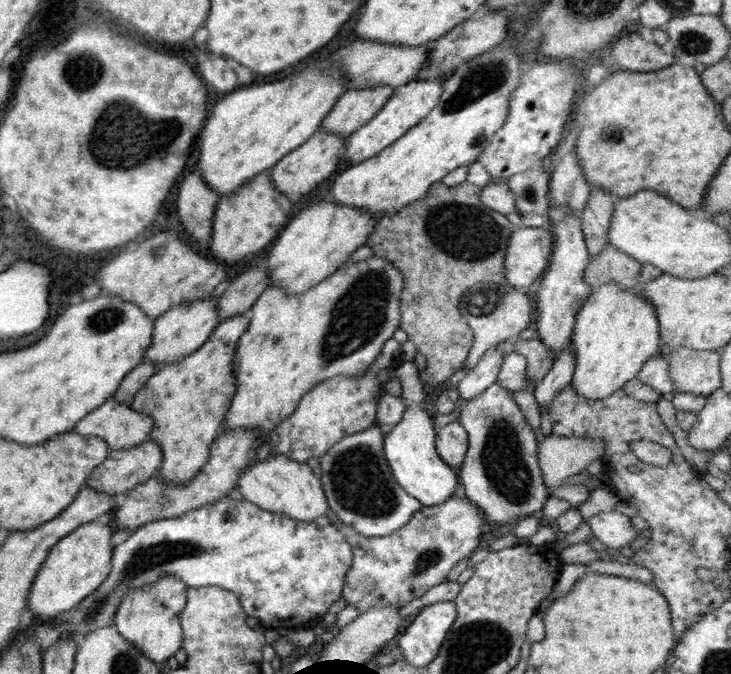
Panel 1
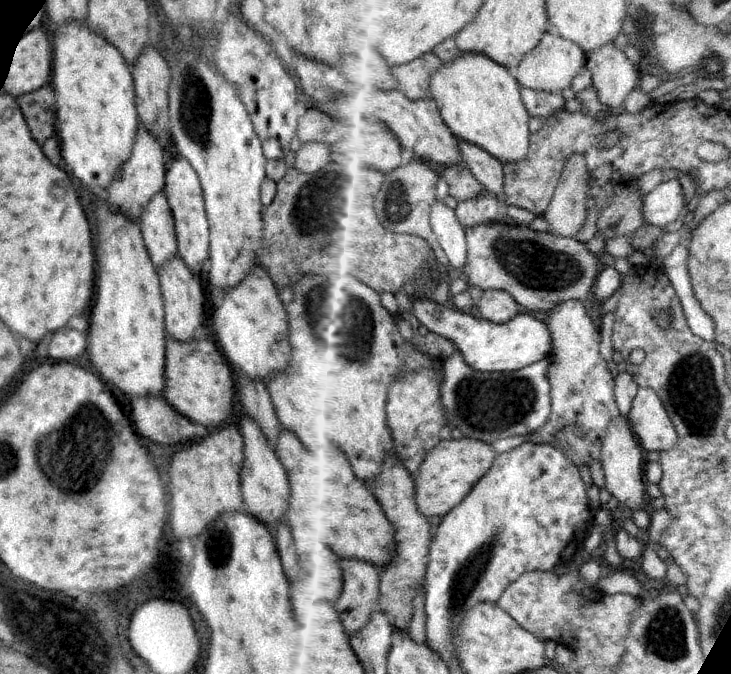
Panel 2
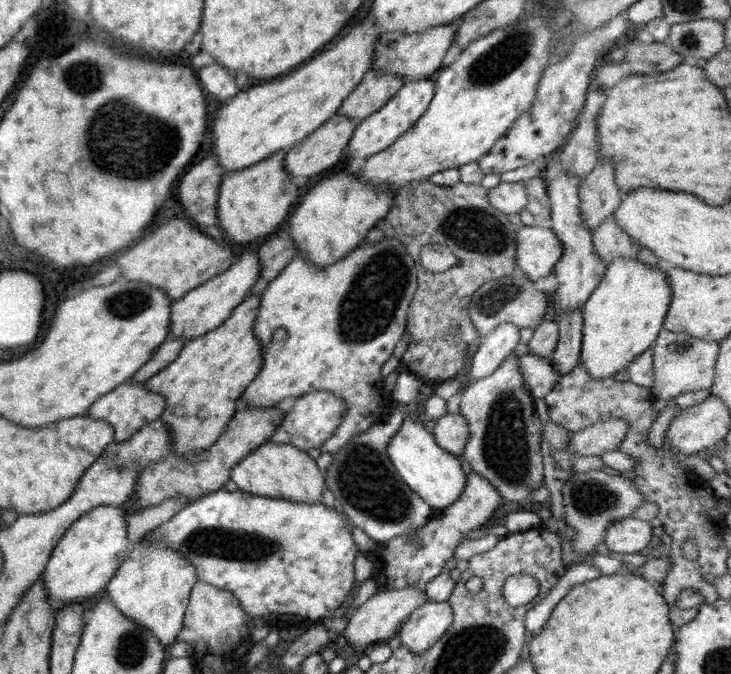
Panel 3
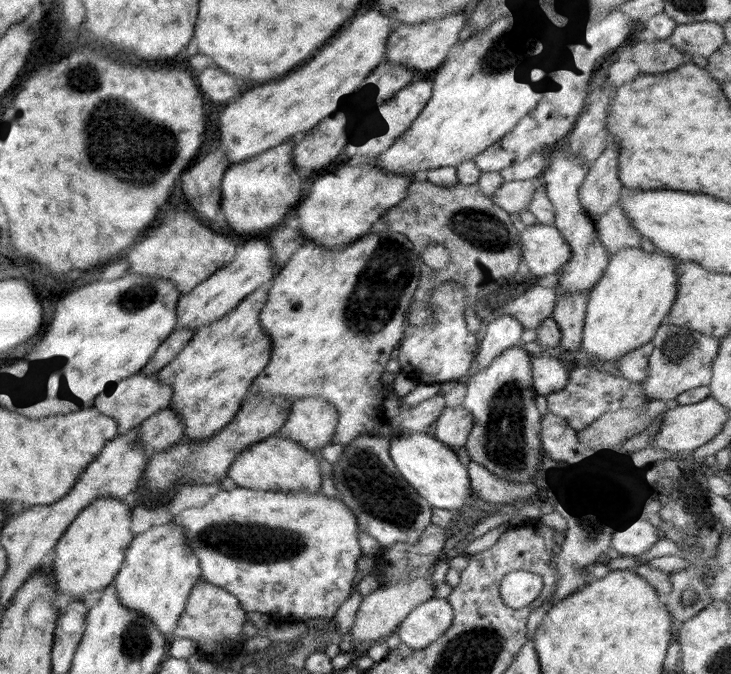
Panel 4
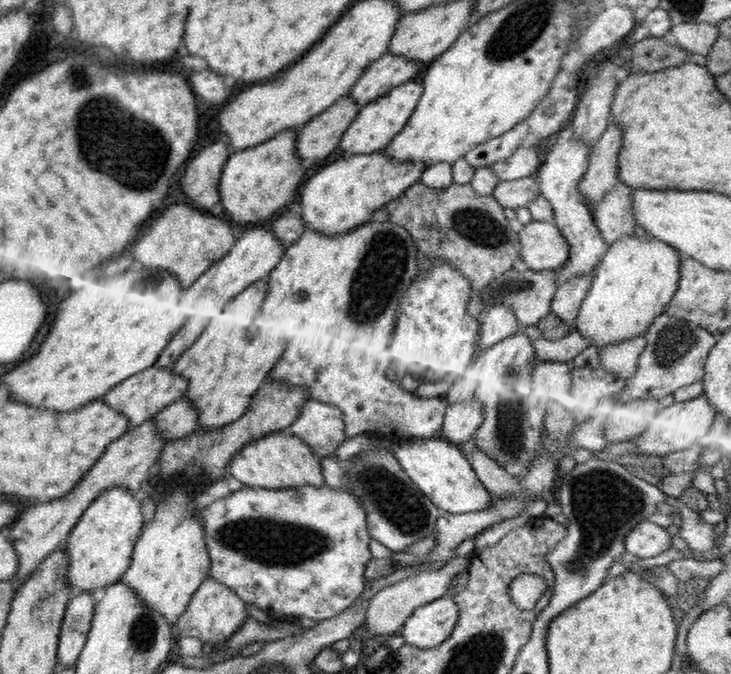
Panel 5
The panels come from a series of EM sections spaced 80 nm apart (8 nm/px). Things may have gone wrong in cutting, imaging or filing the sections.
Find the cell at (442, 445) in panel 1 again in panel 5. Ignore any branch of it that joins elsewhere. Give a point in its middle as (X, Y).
(462, 420)

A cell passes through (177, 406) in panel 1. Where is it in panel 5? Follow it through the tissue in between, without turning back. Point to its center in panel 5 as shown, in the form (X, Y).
(231, 360)

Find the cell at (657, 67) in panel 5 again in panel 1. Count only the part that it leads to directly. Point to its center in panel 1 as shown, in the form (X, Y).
(632, 53)

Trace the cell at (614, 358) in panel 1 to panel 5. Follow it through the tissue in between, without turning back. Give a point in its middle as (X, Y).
(637, 279)

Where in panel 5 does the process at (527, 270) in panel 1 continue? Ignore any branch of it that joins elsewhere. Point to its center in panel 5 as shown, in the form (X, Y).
(543, 246)

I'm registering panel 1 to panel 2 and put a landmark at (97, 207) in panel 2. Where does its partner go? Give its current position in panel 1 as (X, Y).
(353, 37)

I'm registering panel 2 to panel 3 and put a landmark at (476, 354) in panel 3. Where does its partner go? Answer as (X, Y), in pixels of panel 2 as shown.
(436, 242)

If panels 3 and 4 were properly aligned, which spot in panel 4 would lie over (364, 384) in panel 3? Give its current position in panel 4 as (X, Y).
(364, 384)

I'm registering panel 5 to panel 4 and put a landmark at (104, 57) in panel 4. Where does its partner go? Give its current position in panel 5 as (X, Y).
(99, 55)

